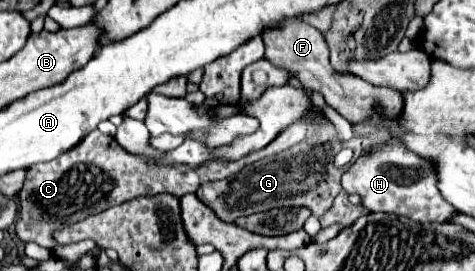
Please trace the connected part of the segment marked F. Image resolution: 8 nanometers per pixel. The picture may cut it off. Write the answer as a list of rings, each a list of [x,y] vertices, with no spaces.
[[[302,19],[286,21],[282,29],[268,29],[262,33],[264,45],[266,45],[266,57],[274,61],[274,65],[286,67],[296,73],[296,77],[302,81],[304,87],[320,91],[330,107],[334,107],[342,117],[346,117],[350,123],[357,123],[368,119],[374,113],[374,107],[382,107],[386,120],[397,119],[403,108],[403,97],[388,87],[374,87],[368,81],[352,79],[338,75],[328,59],[328,45],[324,35],[316,29],[306,25]]]

